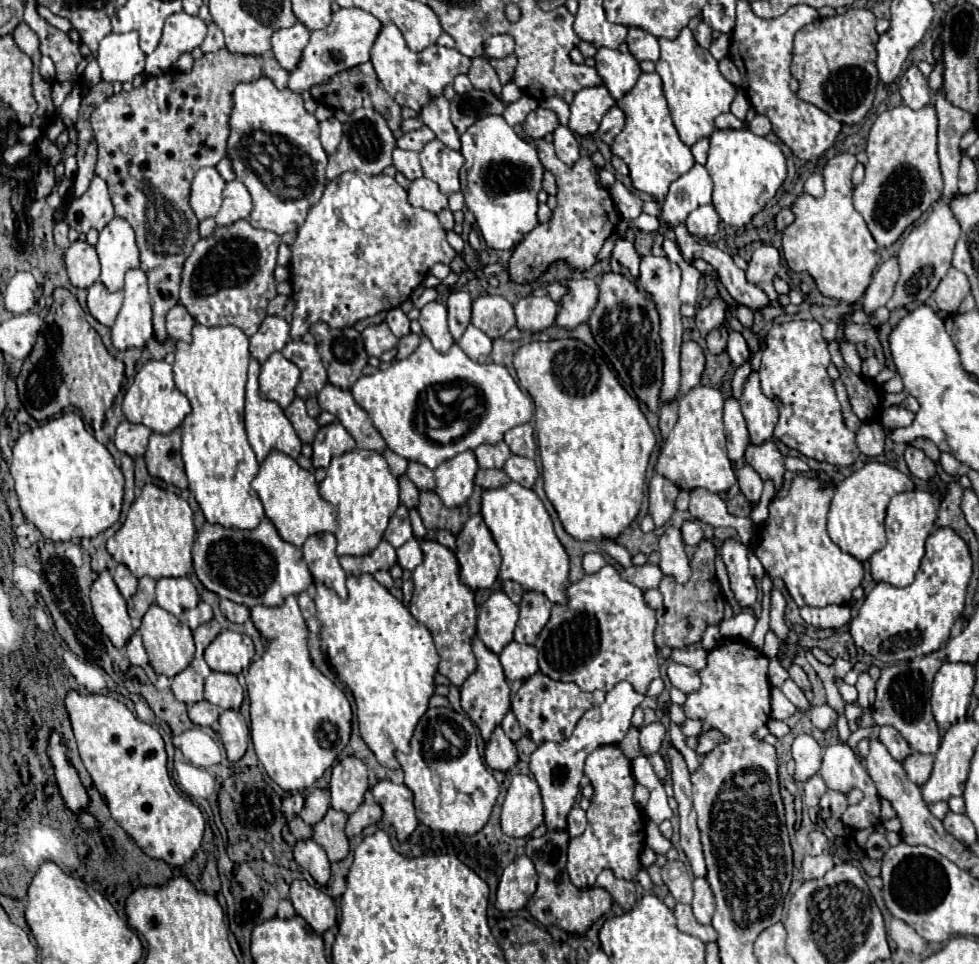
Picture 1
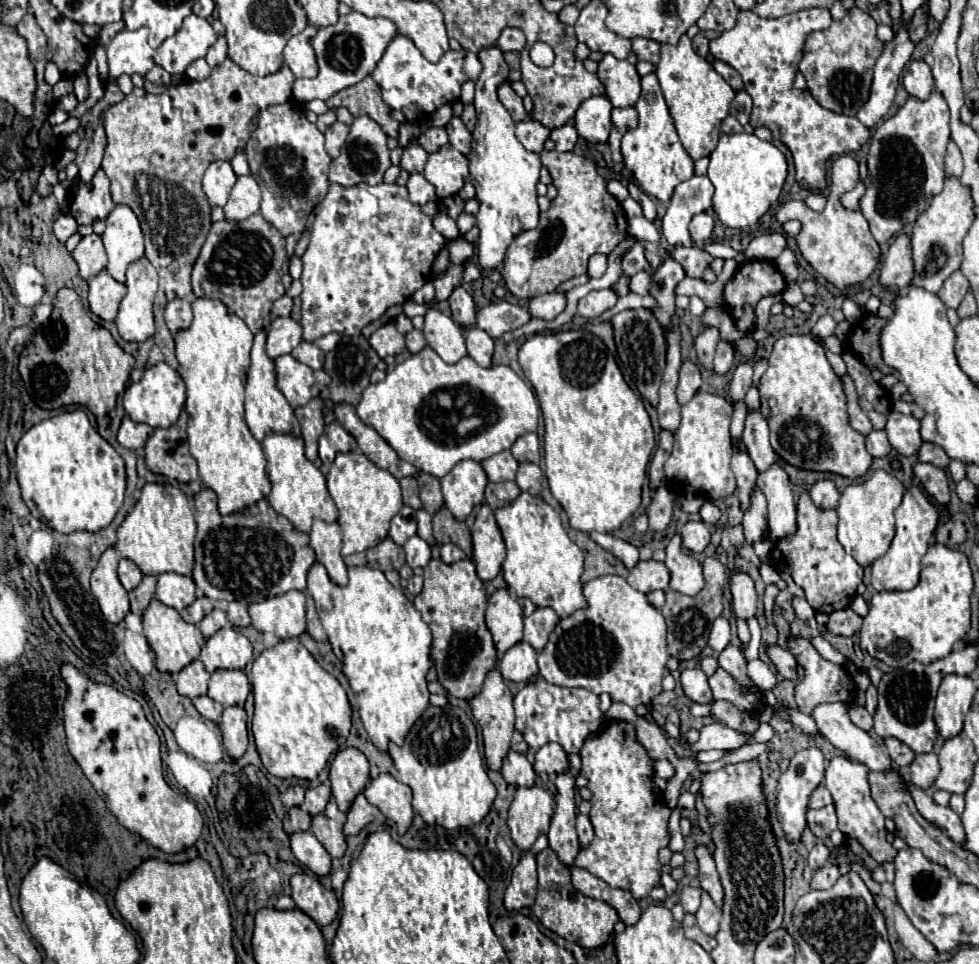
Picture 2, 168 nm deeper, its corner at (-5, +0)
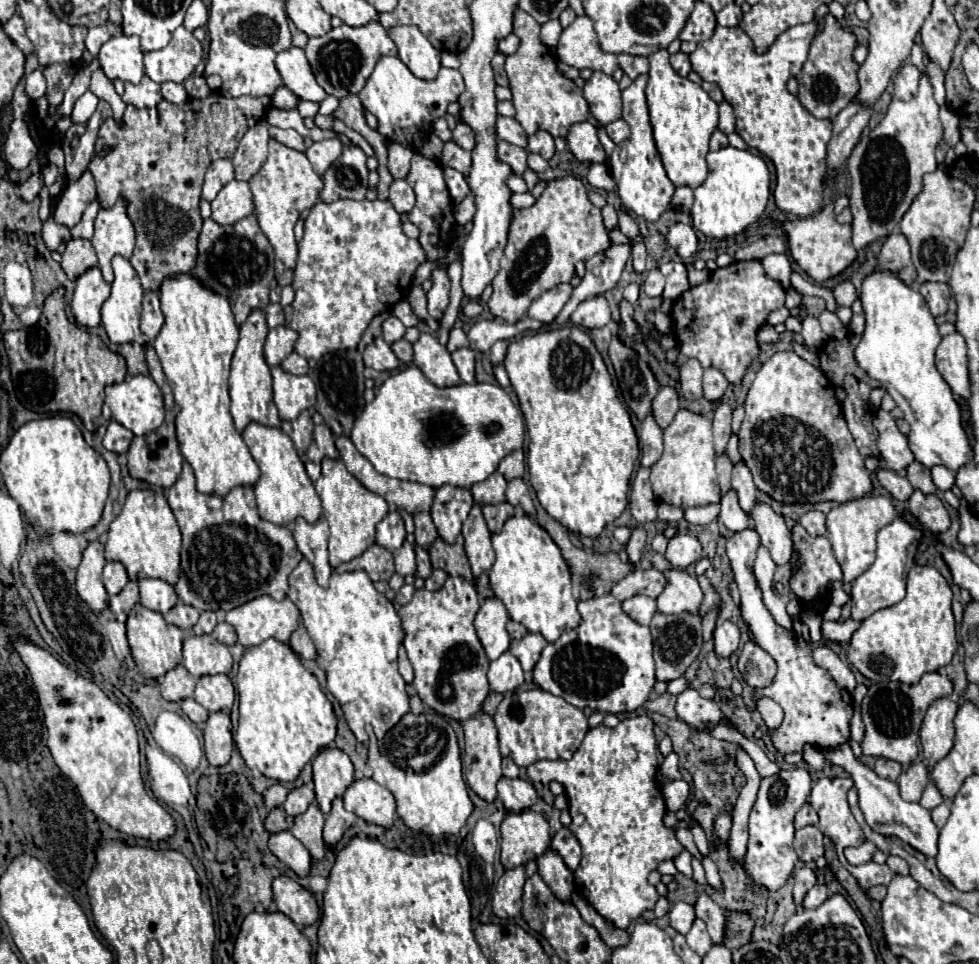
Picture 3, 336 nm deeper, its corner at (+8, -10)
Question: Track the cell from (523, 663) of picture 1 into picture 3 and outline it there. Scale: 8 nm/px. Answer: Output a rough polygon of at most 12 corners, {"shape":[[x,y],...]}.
{"shape":[[510,652],[490,662],[494,692],[516,690],[524,670]]}

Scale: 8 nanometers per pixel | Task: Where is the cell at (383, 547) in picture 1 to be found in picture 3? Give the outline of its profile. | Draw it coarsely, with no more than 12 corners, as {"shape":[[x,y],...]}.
{"shape":[[372,544],[358,564],[378,580],[394,574],[392,554]]}

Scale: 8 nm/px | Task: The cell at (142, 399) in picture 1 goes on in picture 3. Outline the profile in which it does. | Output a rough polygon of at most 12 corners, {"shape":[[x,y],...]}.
{"shape":[[150,376],[106,386],[114,420],[136,436],[164,422]]}

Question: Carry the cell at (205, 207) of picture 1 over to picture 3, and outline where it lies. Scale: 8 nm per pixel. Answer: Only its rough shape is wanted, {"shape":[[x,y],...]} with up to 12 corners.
{"shape":[[230,158],[214,160],[204,178],[202,198],[212,202],[234,180]]}

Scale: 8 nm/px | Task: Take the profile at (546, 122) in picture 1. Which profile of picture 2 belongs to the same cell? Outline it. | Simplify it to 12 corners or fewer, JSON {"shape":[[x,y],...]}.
{"shape":[[533,118],[517,124],[517,138],[529,152],[541,152],[551,130]]}

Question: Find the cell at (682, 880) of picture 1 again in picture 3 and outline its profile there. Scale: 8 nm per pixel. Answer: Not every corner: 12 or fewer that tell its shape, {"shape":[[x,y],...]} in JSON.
{"shape":[[686,902],[674,904],[668,912],[670,926],[688,934],[696,918]]}

